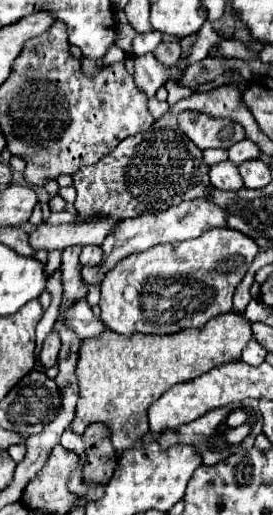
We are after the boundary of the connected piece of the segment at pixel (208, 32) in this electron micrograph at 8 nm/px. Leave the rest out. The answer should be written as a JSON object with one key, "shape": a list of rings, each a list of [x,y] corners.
{"shape":[[[205,21],[198,33],[198,38],[188,56],[189,65],[207,57],[207,52],[211,47],[226,40],[226,38],[219,36],[214,31],[212,24],[209,21]]]}

